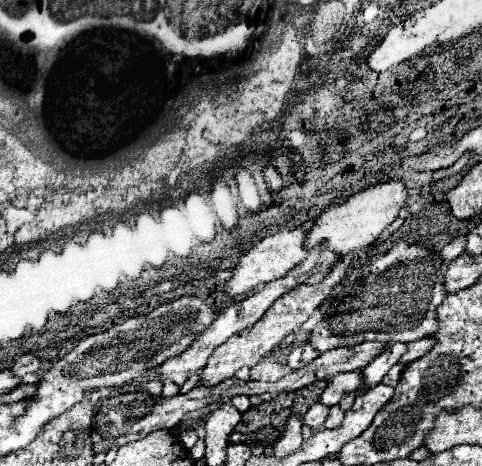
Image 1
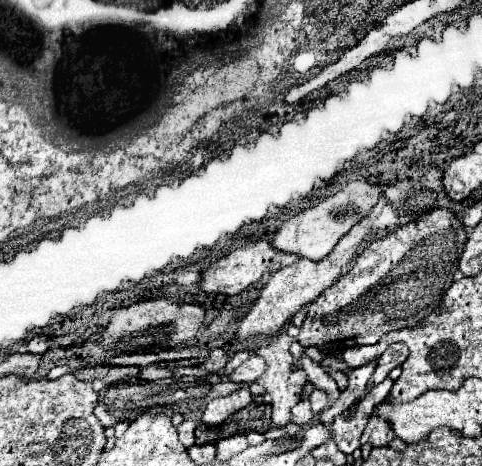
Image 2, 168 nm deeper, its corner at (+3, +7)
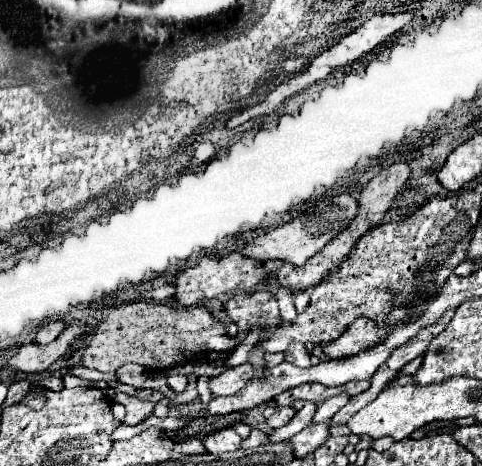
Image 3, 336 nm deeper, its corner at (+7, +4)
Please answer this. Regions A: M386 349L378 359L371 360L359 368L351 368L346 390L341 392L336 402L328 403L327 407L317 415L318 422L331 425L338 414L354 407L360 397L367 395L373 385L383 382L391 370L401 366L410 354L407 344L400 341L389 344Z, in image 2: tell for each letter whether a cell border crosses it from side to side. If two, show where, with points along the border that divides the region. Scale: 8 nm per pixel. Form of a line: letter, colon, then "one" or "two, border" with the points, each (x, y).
A: two, border (377, 359), (372, 376), (368, 380), (367, 387), (363, 392), (364, 394)

